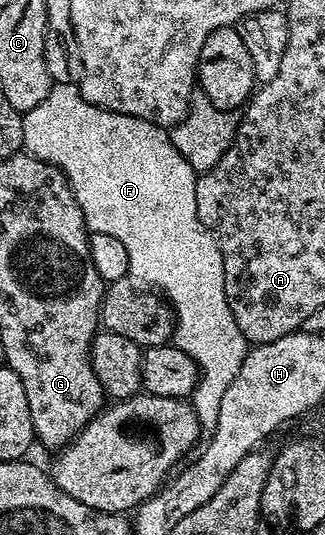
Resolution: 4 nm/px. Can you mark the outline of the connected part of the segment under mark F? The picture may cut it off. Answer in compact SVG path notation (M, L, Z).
M54 85L50 94L44 99L44 103L32 107L32 111L25 113L22 119L22 126L24 127L25 152L41 161L48 161L57 169L62 170L66 180L70 182L70 189L74 192L78 205L82 209L87 230L90 233L107 233L116 239L120 239L120 243L124 243L124 251L128 255L128 263L130 264L129 276L135 282L164 295L165 300L172 306L176 318L172 338L173 344L177 345L179 349L183 349L198 364L198 386L194 388L192 394L194 414L197 415L199 426L203 430L213 430L220 412L220 403L223 402L224 391L236 379L237 372L240 371L241 364L244 363L248 342L244 339L240 327L236 327L236 319L232 319L232 311L228 307L228 299L224 295L224 263L220 255L220 247L216 247L216 239L206 230L204 223L200 223L198 218L198 212L196 211L196 183L198 182L198 177L194 172L194 168L186 162L184 155L180 155L180 151L176 151L176 147L170 142L170 134L165 128L147 121L141 121L135 117L129 117L123 113L110 113L107 109L97 109L97 107L89 105L83 99L79 86L76 85Z

